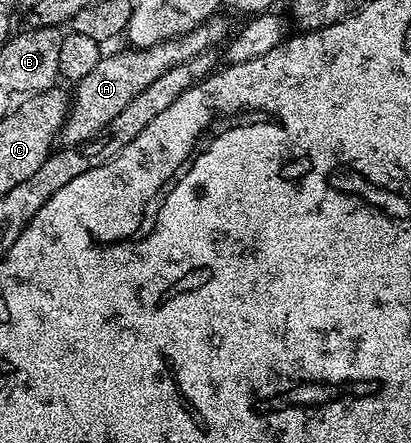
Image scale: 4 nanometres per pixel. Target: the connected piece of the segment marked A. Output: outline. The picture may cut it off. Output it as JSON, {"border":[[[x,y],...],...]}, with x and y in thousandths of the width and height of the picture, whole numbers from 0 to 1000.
{"border":[[[535,38],[501,43],[489,59],[438,86],[416,86],[372,104],[309,108],[285,122],[255,120],[238,135],[238,147],[182,187],[185,205],[173,205],[165,257],[146,291],[144,318],[158,330],[178,330],[200,316],[219,316],[248,298],[248,289],[258,289],[258,280],[268,280],[268,271],[277,271],[277,262],[287,262],[287,253],[297,253],[297,244],[307,244],[307,235],[316,235],[316,226],[336,217],[355,190],[375,190],[394,163],[414,163],[414,153],[482,126],[494,113],[516,113],[526,102],[533,106],[560,77],[552,45]]]}

